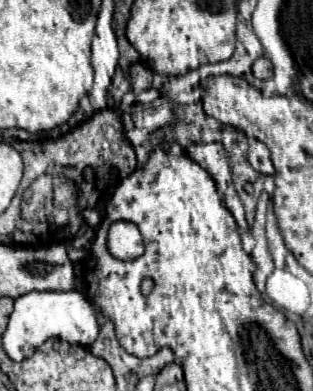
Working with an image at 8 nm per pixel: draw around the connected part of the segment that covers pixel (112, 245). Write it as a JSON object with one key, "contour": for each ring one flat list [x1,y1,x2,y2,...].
{"contour":[[128,221,114,223,108,231,108,249,114,257,118,257,122,261,140,257,144,253,144,245,142,245,138,227]]}

